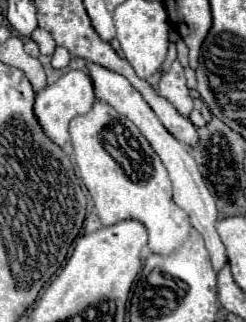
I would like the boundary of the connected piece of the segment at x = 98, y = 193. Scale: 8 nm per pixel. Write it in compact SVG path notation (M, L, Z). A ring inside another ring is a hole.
M97 101L85 115L71 119L69 123L71 143L79 175L89 189L95 211L103 225L115 225L125 219L135 219L149 231L147 247L155 255L173 255L181 243L189 237L189 217L173 203L171 181L167 171L151 149L141 131L111 105ZM107 127L107 149L103 145L103 129Z

